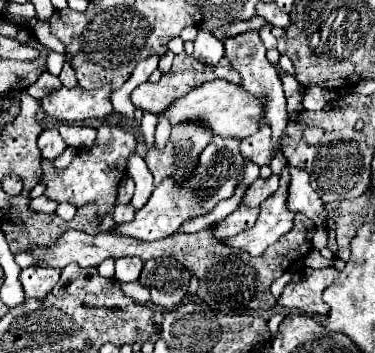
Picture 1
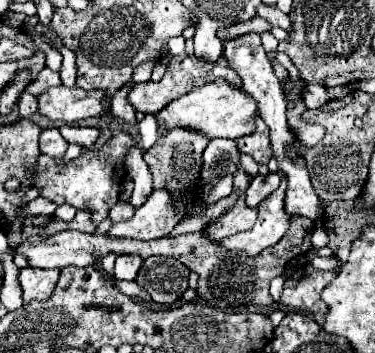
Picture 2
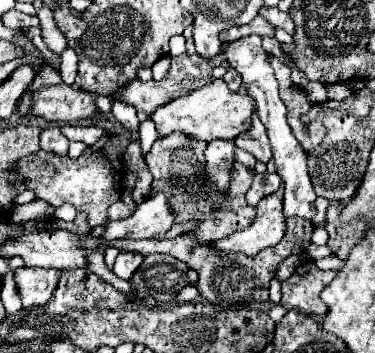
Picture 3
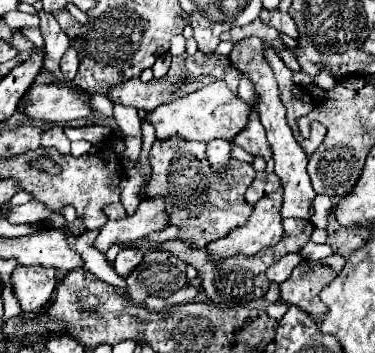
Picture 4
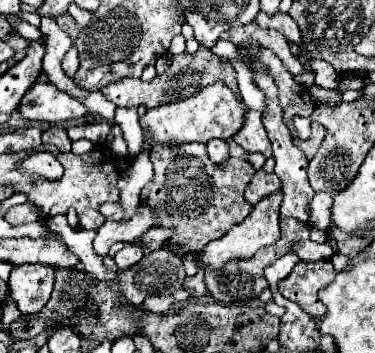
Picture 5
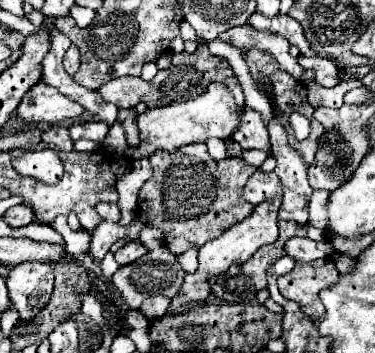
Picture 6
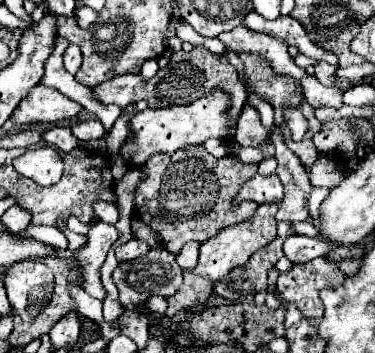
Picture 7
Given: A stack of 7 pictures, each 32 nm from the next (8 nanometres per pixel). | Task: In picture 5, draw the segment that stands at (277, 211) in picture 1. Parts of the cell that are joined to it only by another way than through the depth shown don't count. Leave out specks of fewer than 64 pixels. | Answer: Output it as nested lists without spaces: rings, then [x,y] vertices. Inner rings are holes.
[[[282,192],[274,194],[274,196],[266,196],[264,200],[260,200],[260,204],[254,206],[254,212],[244,220],[244,224],[234,226],[230,232],[226,232],[222,238],[212,240],[210,244],[204,246],[202,250],[202,260],[204,264],[208,264],[210,268],[218,270],[222,268],[228,260],[234,258],[250,258],[254,256],[260,248],[264,246],[272,246],[274,242],[278,242],[280,238],[280,204],[282,204]]]

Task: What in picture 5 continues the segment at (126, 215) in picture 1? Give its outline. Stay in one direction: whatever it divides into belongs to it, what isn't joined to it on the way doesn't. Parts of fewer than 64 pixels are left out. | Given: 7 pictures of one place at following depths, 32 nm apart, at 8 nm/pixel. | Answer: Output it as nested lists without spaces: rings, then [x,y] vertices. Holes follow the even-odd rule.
[[[118,202],[100,206],[100,212],[102,212],[102,216],[104,216],[106,220],[122,220],[122,218],[124,218],[124,210],[122,210],[122,206],[120,206]]]

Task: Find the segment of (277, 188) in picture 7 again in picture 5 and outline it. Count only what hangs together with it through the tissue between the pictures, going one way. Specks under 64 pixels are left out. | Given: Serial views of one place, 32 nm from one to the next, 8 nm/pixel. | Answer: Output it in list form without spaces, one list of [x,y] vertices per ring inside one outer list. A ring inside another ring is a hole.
[[[260,170],[260,172],[254,174],[252,182],[248,184],[248,188],[244,192],[244,198],[246,198],[248,204],[254,206],[264,196],[270,196],[270,194],[274,194],[278,190],[280,190],[280,178],[276,174],[268,174],[268,172]]]

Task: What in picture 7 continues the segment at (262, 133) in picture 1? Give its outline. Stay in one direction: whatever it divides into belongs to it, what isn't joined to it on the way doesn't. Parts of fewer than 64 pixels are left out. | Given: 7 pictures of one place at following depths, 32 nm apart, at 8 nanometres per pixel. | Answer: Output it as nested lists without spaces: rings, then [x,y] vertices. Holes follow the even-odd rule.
[[[244,104],[242,114],[238,118],[238,124],[236,124],[234,140],[240,146],[260,146],[266,142],[266,138],[268,138],[268,130],[262,126],[258,110]]]

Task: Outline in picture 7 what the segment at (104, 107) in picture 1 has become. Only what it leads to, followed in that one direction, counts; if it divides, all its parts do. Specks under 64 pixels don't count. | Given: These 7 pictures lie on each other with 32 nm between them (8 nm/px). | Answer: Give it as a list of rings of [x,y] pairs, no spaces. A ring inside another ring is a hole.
[[[36,84],[26,98],[18,104],[12,118],[18,124],[34,124],[34,122],[60,122],[74,118],[82,112],[82,106],[64,94],[56,92],[56,88],[48,88],[44,84]]]

